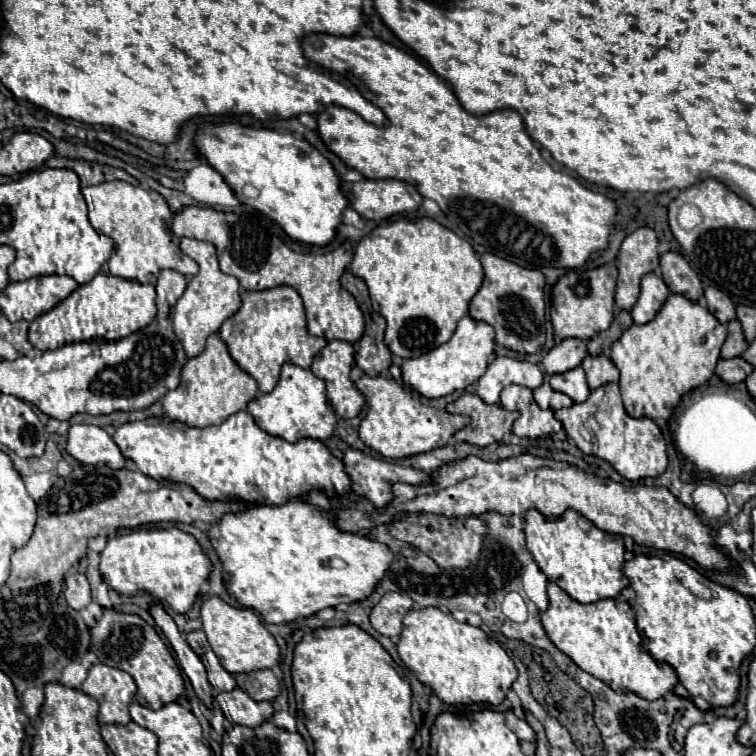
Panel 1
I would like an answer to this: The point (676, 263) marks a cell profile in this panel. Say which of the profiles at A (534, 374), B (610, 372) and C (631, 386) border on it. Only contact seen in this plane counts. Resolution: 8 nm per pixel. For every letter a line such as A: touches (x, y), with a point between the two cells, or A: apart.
A: apart
B: apart
C: touches (686, 297)

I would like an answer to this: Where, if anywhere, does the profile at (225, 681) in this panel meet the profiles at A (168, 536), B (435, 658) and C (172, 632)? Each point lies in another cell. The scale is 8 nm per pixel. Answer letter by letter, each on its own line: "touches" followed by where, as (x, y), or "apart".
A: apart
B: apart
C: touches (206, 674)

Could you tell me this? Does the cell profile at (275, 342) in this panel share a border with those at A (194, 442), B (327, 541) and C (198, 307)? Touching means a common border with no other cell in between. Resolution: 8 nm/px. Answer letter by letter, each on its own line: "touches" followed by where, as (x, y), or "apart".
A: apart
B: apart
C: touches (234, 313)

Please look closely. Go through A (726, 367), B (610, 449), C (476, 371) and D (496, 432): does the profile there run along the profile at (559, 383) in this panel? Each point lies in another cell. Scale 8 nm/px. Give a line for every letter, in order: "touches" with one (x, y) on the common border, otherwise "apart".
A: apart
B: touches (566, 393)
C: apart
D: apart

